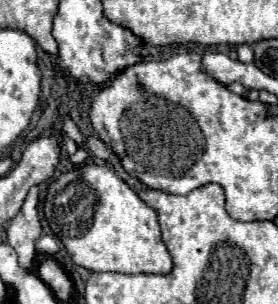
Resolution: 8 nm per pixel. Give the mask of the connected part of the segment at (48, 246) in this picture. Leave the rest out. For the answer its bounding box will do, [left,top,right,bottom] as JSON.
[36,234,58,256]

